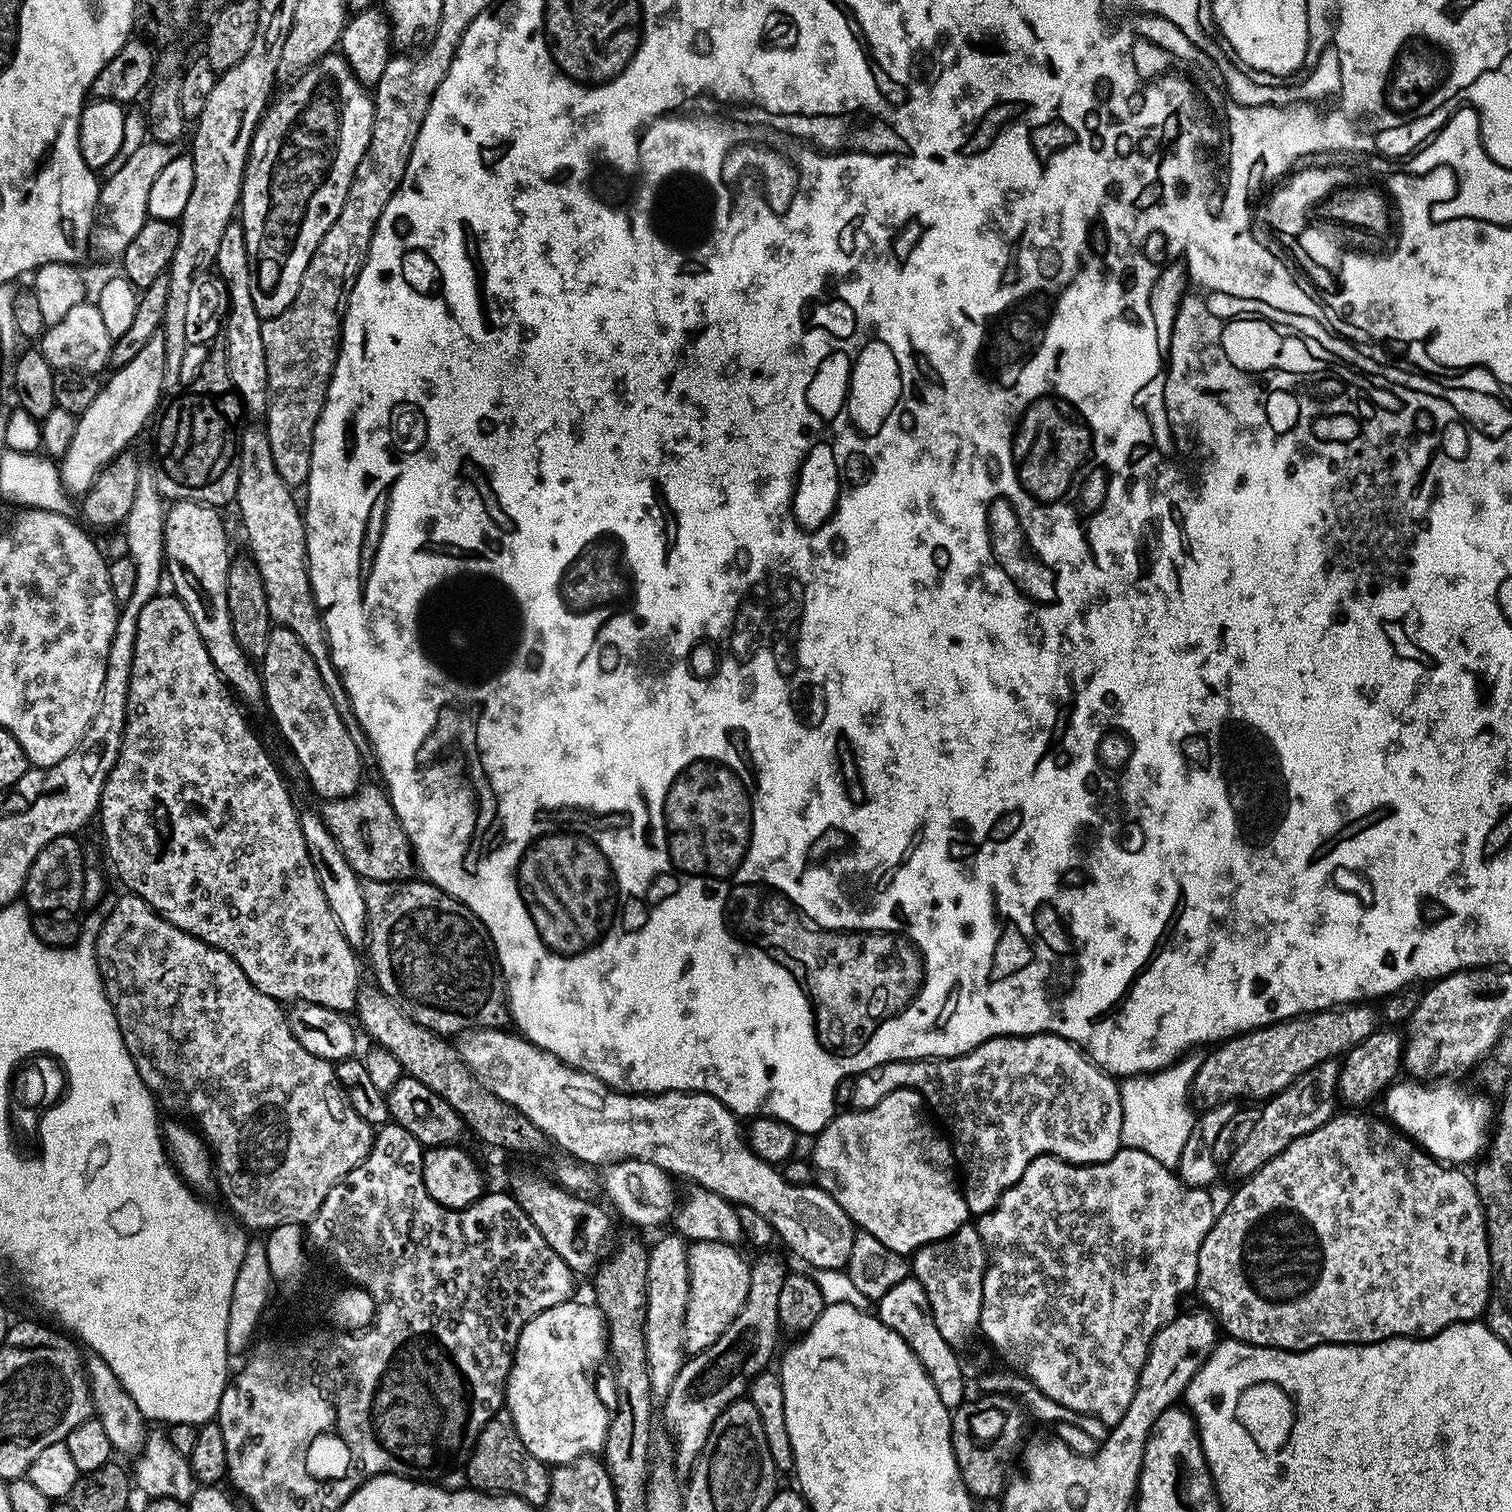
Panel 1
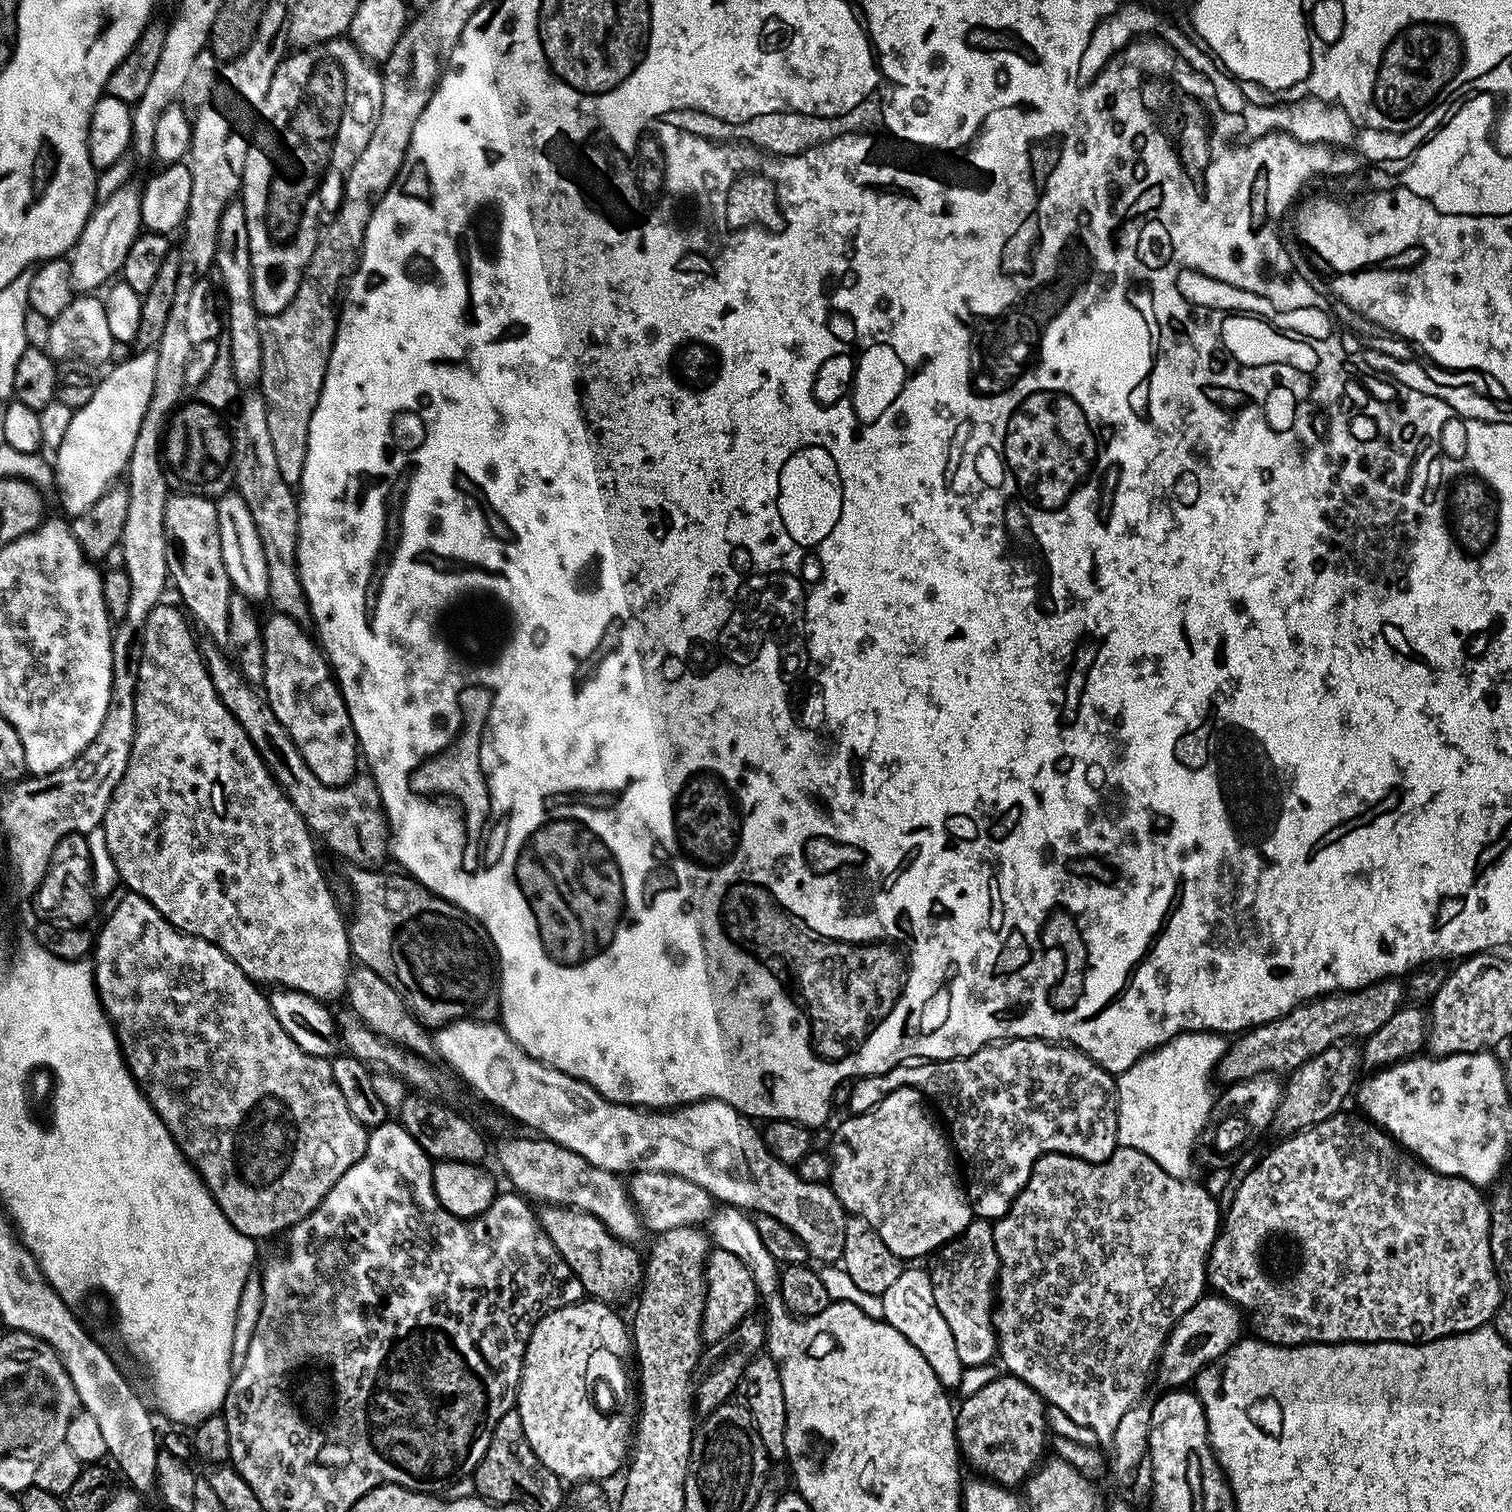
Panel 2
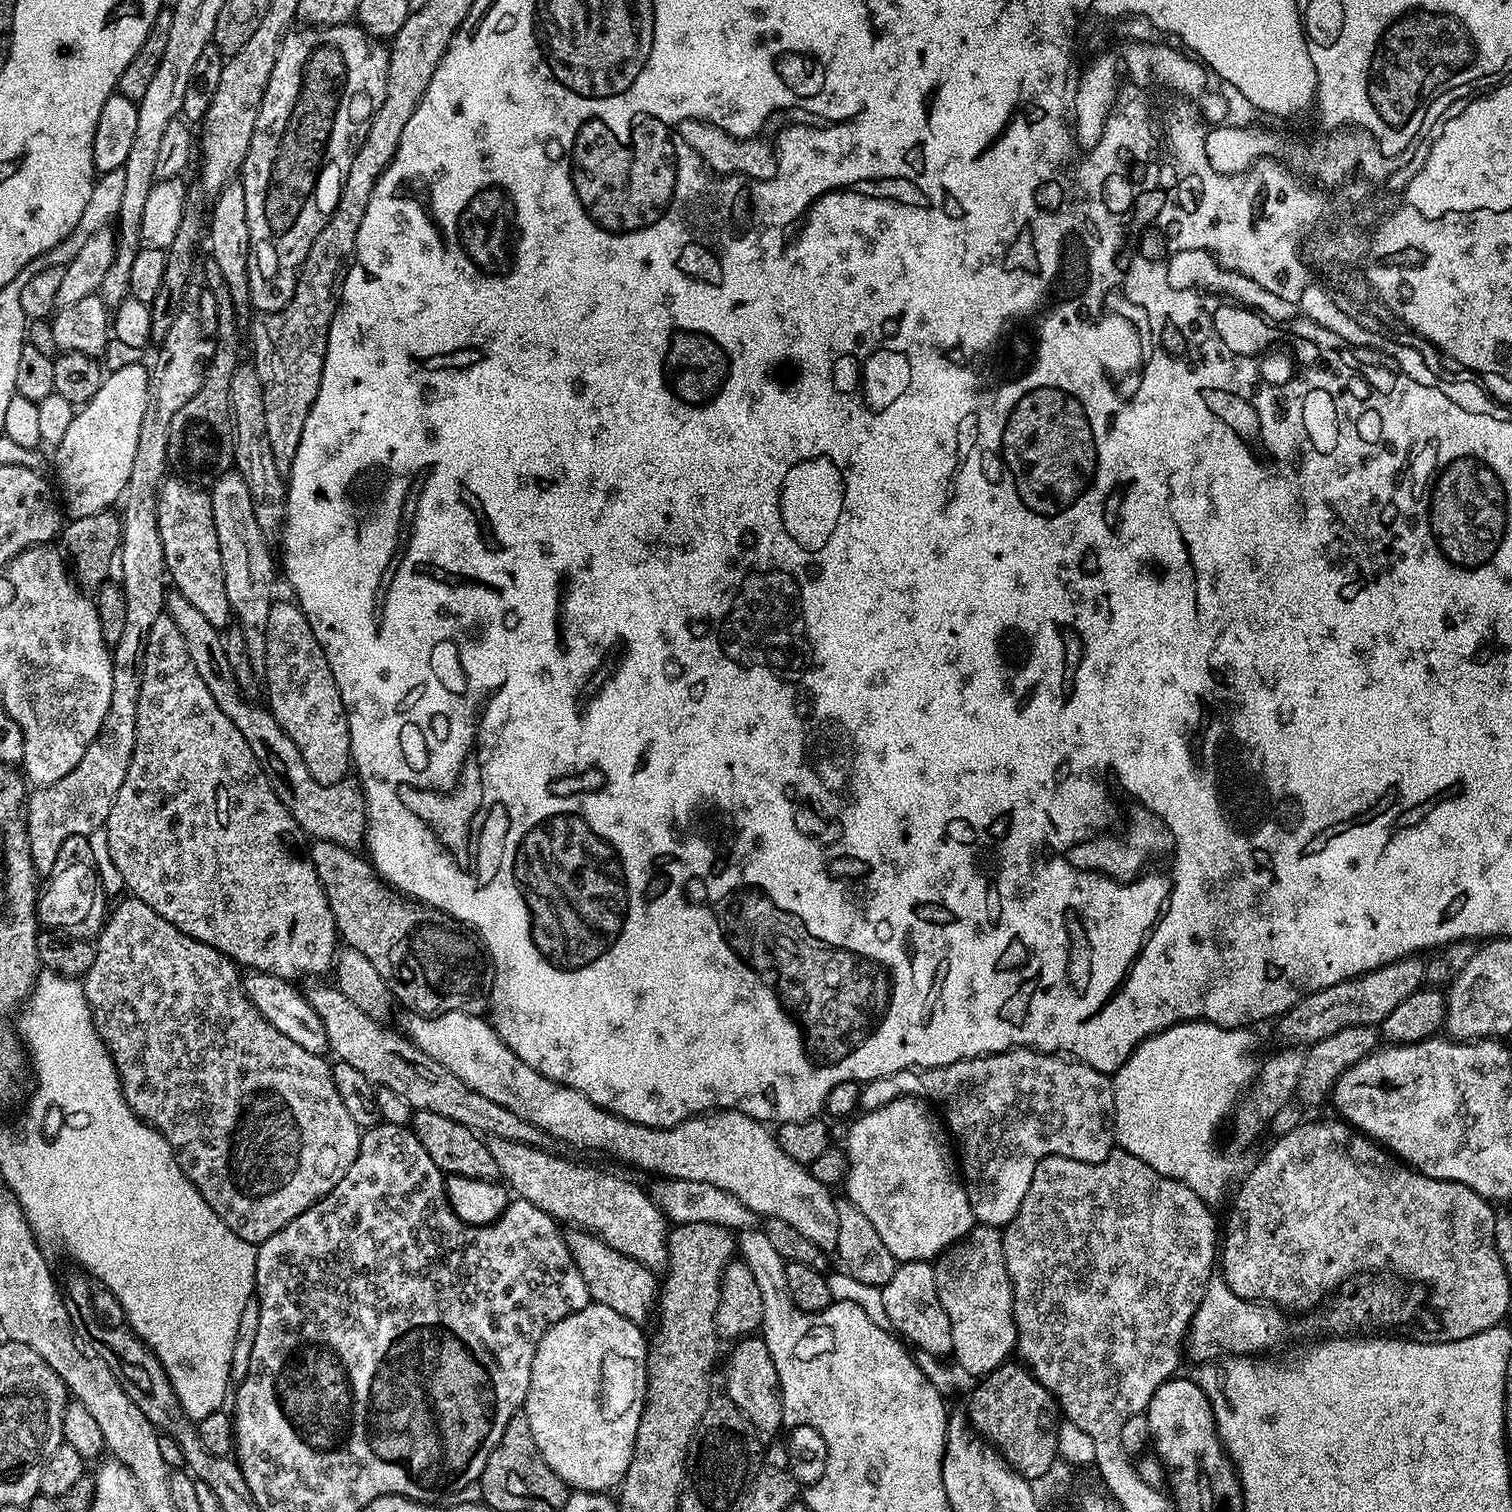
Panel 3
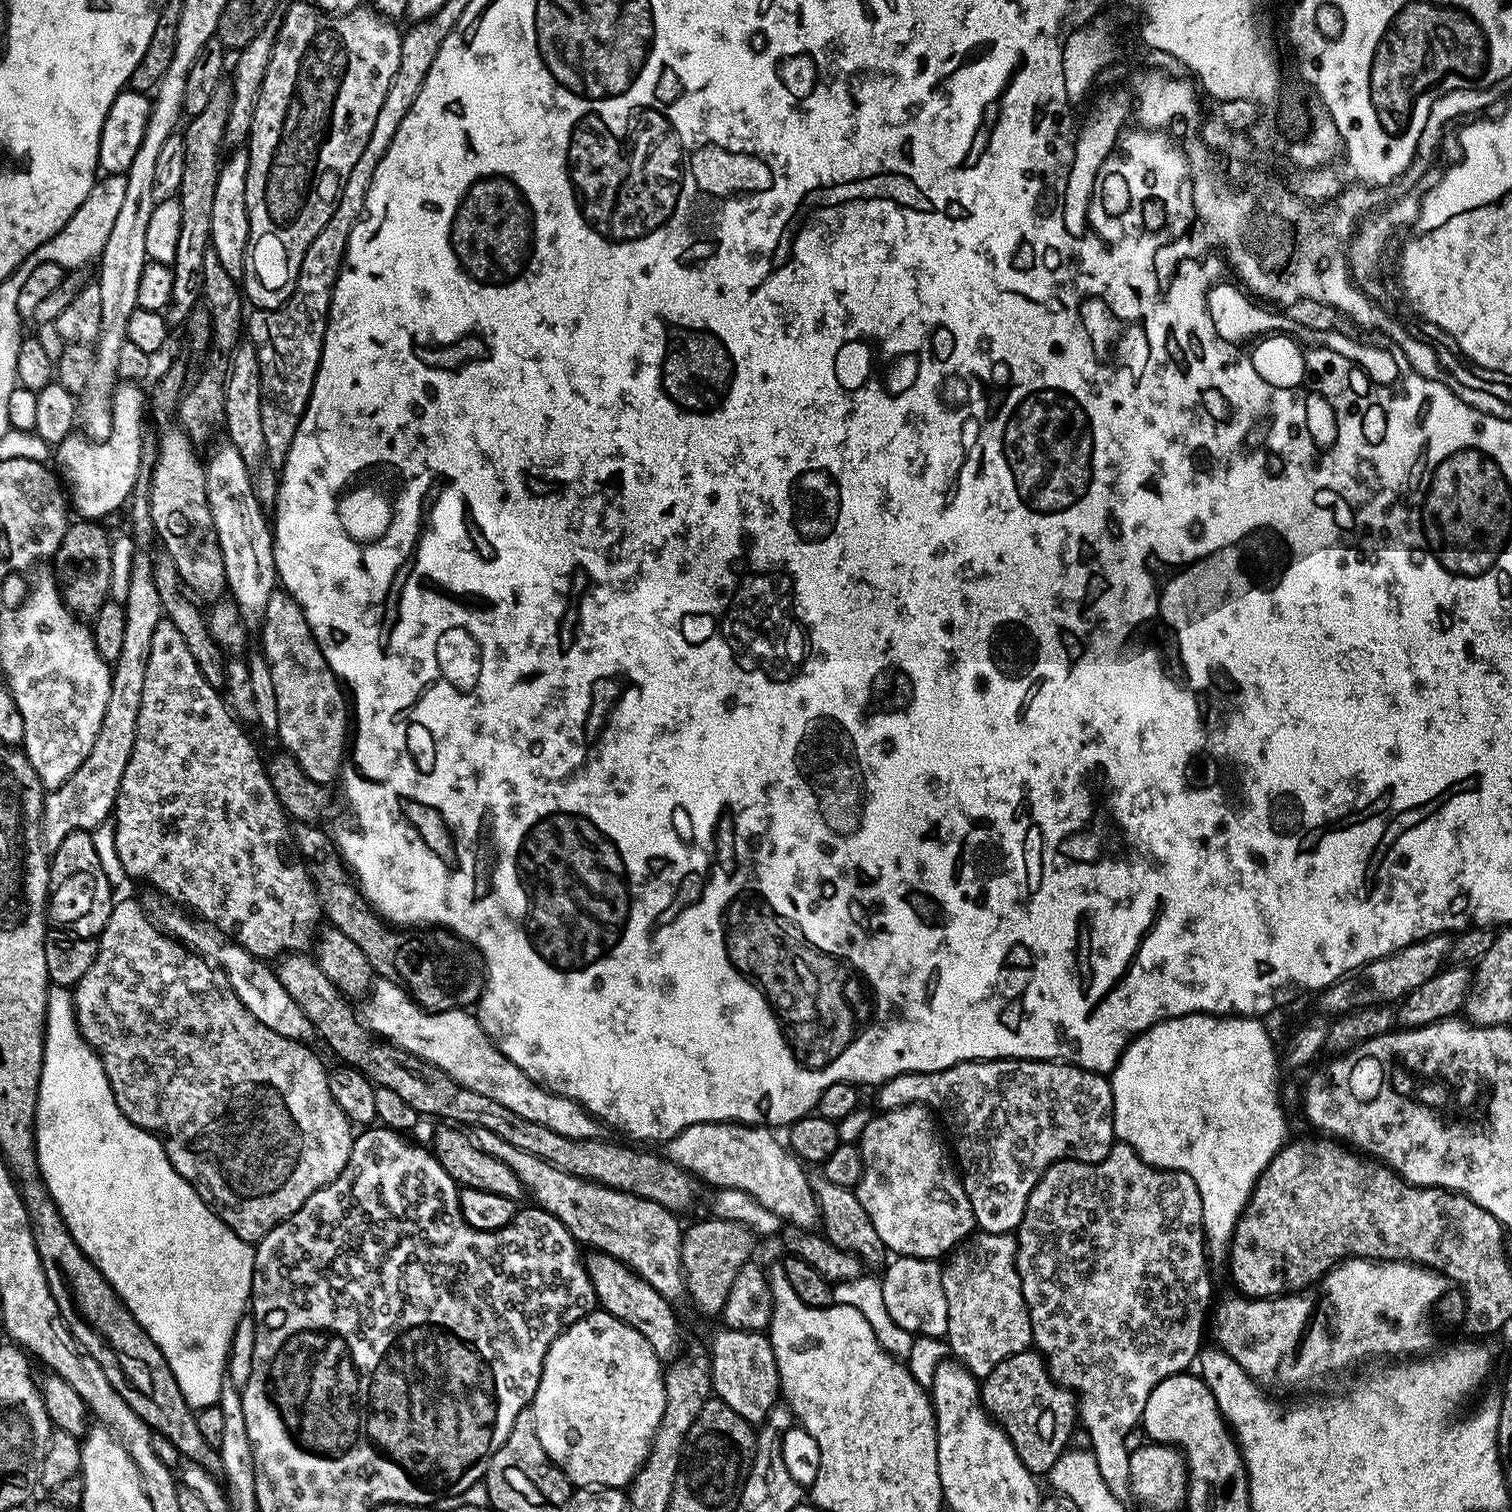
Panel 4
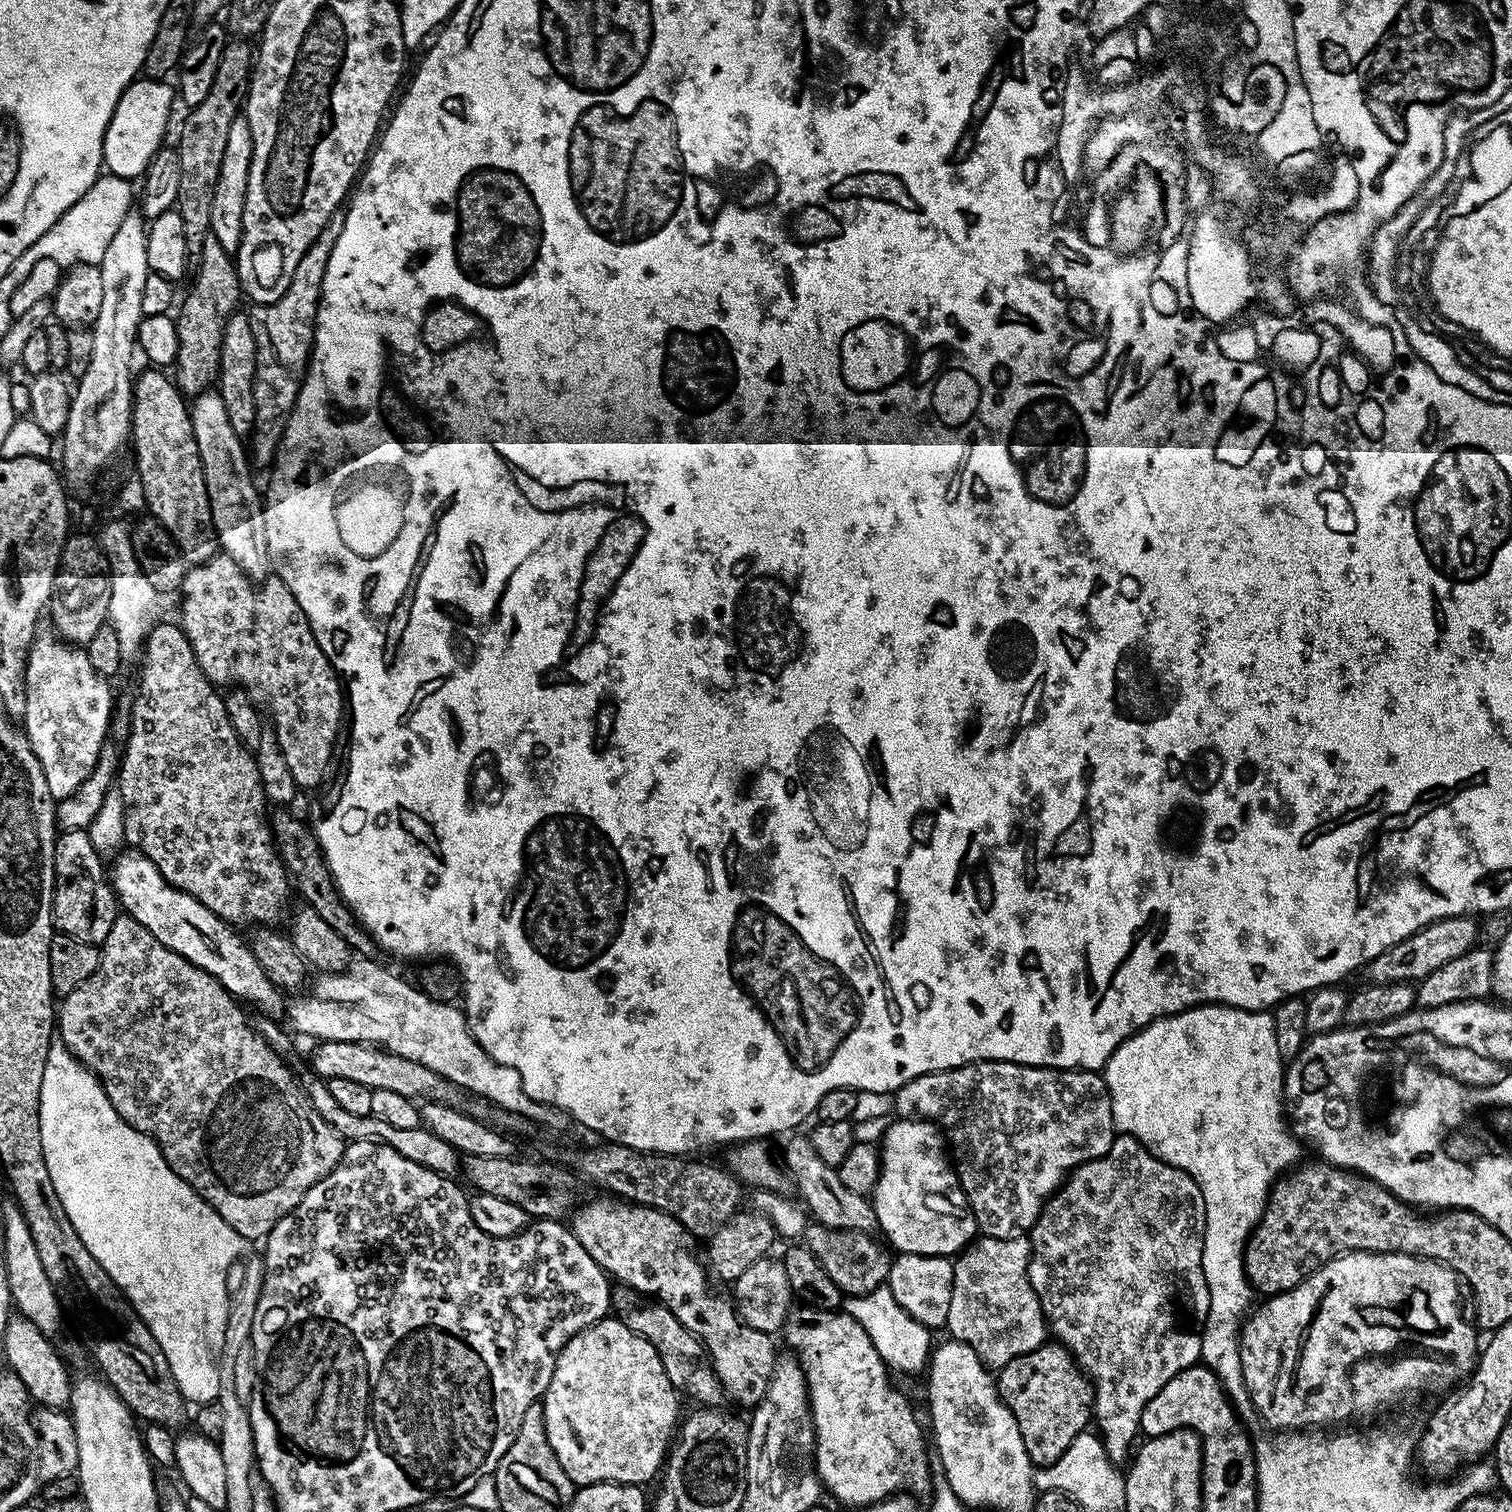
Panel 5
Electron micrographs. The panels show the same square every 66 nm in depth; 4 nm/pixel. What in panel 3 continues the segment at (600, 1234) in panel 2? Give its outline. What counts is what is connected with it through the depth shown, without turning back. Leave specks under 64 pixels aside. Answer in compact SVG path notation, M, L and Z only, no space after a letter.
M572 1230L567 1233L568 1249L588 1287L589 1297L602 1306L610 1306L635 1324L643 1325L648 1311L653 1311L658 1296L658 1276L647 1263L640 1263L624 1252L612 1249L606 1241L585 1230Z

